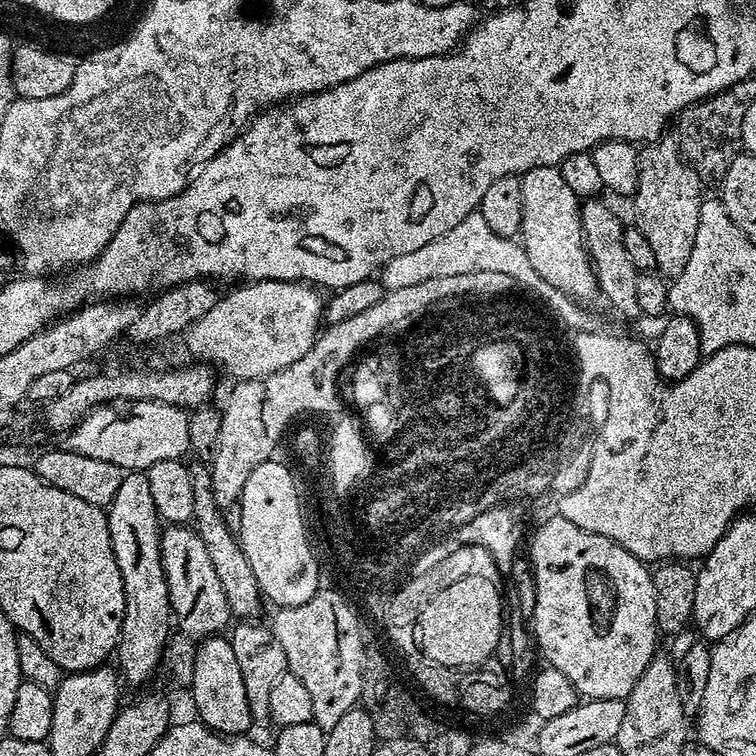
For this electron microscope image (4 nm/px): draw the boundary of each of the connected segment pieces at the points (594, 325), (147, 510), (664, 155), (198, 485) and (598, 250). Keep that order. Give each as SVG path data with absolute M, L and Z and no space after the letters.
M478 210L468 214L462 222L454 226L453 230L439 235L438 238L434 238L433 242L426 243L421 249L396 255L381 268L378 280L385 291L392 291L414 286L430 279L443 279L479 271L497 271L498 274L512 276L517 280L519 287L525 291L531 290L554 316L551 316L550 322L555 325L557 331L577 332L583 336L586 333L598 333L605 329L601 318L596 313L584 309L587 307L581 306L571 296L542 279L530 264L523 247L511 237L494 234Z
M129 471L106 511L110 542L114 546L118 570L122 570L122 586L126 594L120 643L116 646L114 656L115 659L120 659L118 672L125 685L144 684L155 674L156 667L161 667L170 639L168 624L170 628L173 619L160 557L162 521L156 515L154 494L150 494L147 475L144 472Z
M661 138L655 142L649 143L647 146L639 149L640 161L638 162L638 186L634 195L631 197L632 212L636 215L634 227L642 230L642 234L646 237L646 242L650 242L650 251L654 254L654 262L656 263L655 271L664 278L674 278L678 274L682 274L682 270L686 270L686 262L690 262L690 250L694 250L694 234L698 234L698 210L702 193L700 193L700 184L702 185L702 177L691 164L687 164L684 155L680 153L680 145L672 138Z
M192 462L187 465L188 483L187 491L192 494L190 513L191 523L202 538L202 546L206 546L206 554L210 554L210 562L218 574L218 582L222 582L222 594L226 594L228 611L233 617L244 622L252 622L266 607L266 601L258 586L258 578L254 578L254 570L250 570L250 562L246 562L246 554L242 550L237 533L228 525L225 509L221 508L214 498L211 489L211 470L207 463Z
M600 198L585 199L580 210L584 244L588 247L588 259L592 261L592 272L596 275L596 287L599 295L608 299L609 306L618 315L639 317L641 311L635 286L638 273L622 242L625 225L620 224L619 218L602 201Z

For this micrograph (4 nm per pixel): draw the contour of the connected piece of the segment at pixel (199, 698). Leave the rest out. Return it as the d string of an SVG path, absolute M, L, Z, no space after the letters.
M222 634L205 637L198 645L194 660L194 672L188 693L196 706L199 723L222 736L238 736L247 733L254 724L250 704L246 700L242 672L235 657L231 641Z

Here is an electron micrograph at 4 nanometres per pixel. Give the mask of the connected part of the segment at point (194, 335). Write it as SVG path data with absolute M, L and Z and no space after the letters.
M254 280L233 287L229 296L221 295L214 310L194 322L183 337L191 359L221 368L233 381L262 379L297 362L310 350L322 328L322 296L315 287L295 280Z

